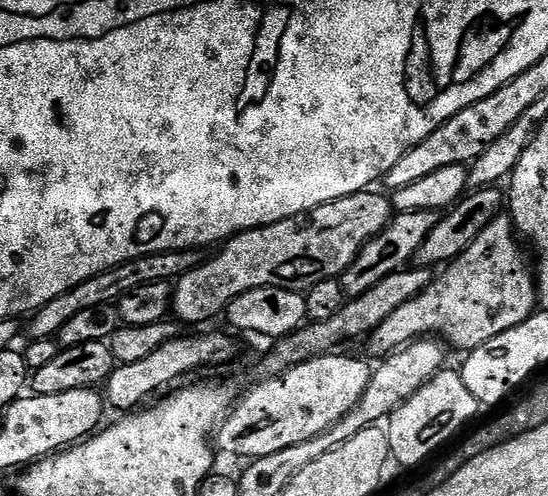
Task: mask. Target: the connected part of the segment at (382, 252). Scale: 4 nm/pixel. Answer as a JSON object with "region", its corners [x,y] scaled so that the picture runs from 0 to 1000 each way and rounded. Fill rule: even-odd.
{"region":[[[728,425],[714,440],[712,452],[703,458],[693,472],[679,478],[662,494],[650,518],[631,546],[622,554],[624,581],[633,605],[657,599],[679,583],[679,575],[688,575],[692,567],[701,567],[708,550],[723,550],[735,544],[754,524],[755,512],[774,494],[781,470],[796,462],[803,440],[797,425]]]}

